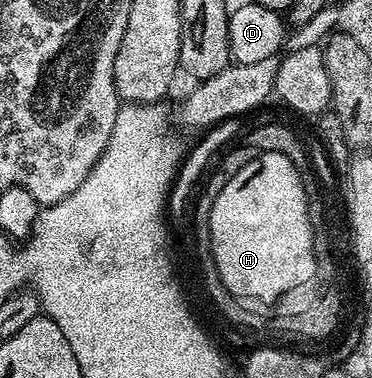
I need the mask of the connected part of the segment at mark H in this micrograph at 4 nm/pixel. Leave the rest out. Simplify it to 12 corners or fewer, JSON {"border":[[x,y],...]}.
{"border":[[261,152],[205,224],[225,288],[289,288],[312,270],[307,189]]}

